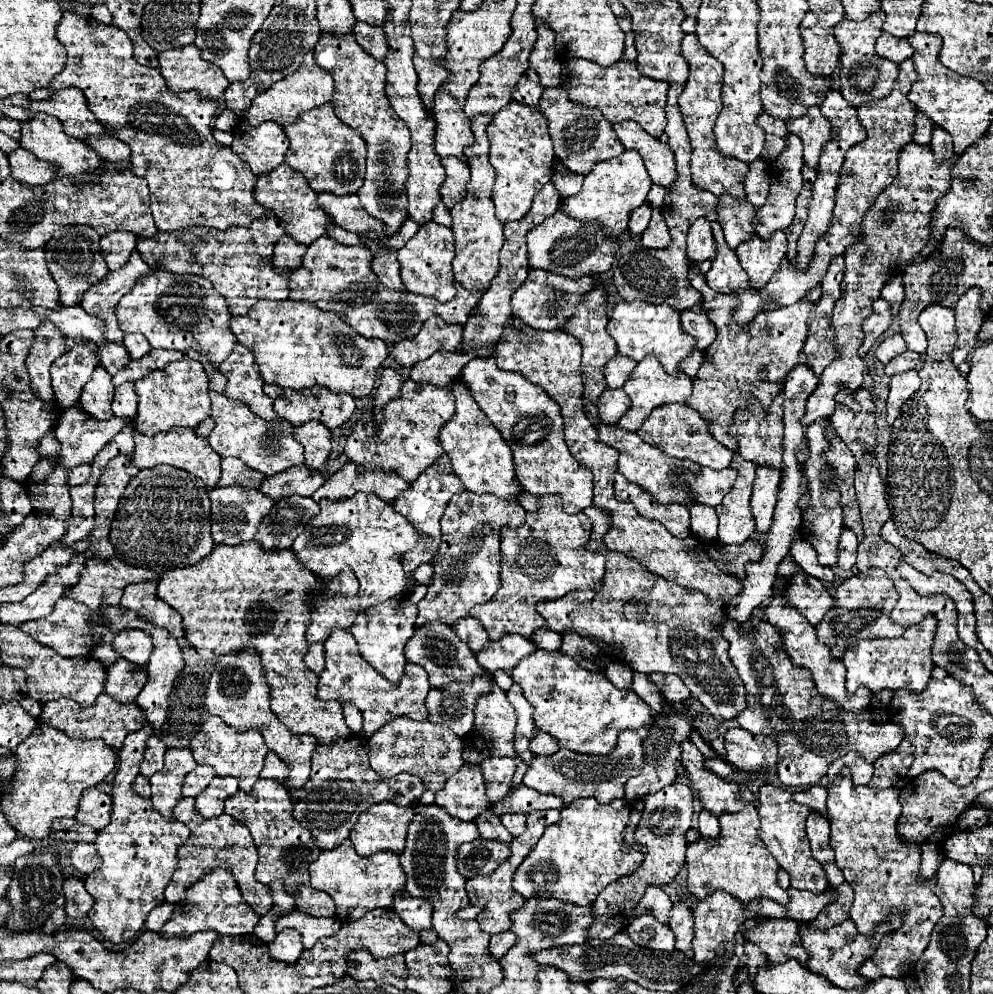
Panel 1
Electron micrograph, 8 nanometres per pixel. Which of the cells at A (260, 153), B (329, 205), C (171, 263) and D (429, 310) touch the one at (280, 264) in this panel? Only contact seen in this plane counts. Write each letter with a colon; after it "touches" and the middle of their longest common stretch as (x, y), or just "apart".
A: apart
B: apart
C: touches (272, 257)
D: touches (301, 262)

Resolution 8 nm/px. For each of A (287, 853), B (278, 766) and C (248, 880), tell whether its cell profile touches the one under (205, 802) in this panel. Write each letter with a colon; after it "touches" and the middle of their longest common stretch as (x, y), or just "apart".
A: touches (226, 799)
B: apart
C: touches (201, 814)

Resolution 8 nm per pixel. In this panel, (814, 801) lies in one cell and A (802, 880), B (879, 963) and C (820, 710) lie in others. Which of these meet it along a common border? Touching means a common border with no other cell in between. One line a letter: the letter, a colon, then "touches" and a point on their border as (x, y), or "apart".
A: touches (799, 802)
B: touches (826, 797)
C: touches (813, 785)

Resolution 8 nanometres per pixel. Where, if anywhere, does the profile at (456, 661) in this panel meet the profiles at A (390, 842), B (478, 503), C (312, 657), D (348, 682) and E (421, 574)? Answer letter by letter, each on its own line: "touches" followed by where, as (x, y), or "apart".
A: apart
B: touches (434, 621)
C: apart
D: touches (423, 669)
E: apart

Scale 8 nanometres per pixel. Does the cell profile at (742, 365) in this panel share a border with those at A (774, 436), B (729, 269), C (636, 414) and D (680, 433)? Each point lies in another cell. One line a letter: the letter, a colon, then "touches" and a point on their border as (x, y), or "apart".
A: touches (744, 410)
B: touches (715, 290)
C: touches (690, 391)
D: touches (702, 418)

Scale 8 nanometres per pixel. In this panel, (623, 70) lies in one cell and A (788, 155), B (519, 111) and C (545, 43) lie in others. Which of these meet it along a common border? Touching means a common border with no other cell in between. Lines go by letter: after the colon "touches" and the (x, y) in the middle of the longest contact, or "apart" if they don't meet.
A: apart
B: apart
C: touches (560, 73)

